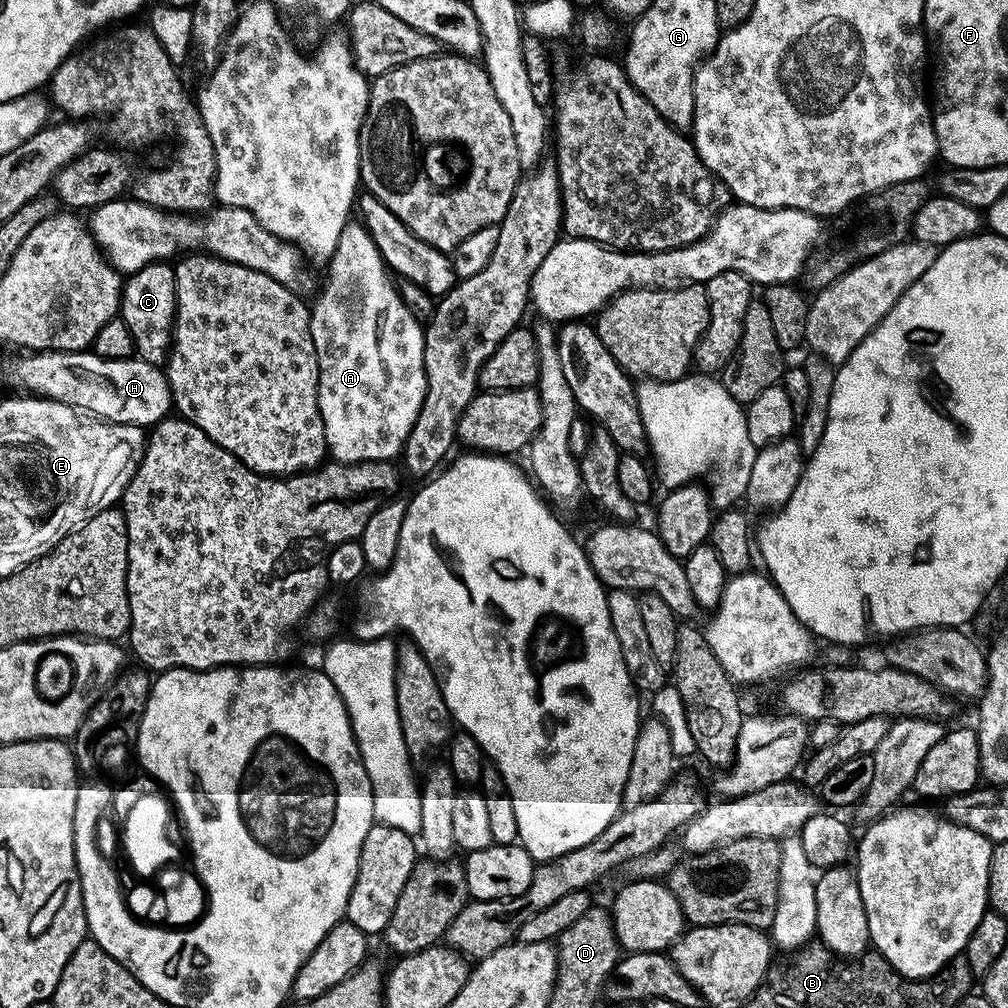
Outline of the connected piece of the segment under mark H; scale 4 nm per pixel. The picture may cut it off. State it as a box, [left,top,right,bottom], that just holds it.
[4,350,173,426]

